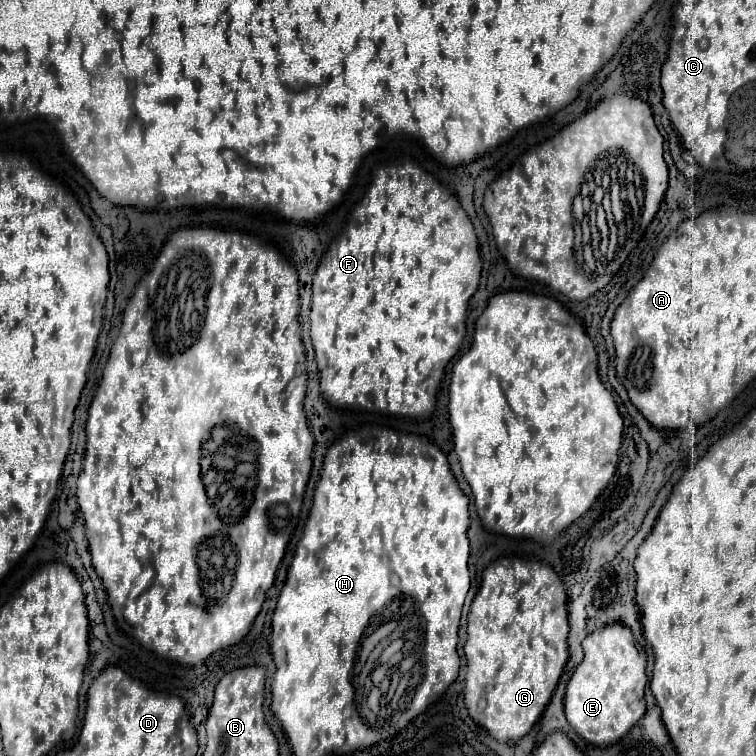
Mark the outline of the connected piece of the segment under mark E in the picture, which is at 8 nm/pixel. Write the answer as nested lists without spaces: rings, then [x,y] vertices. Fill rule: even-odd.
[[[621,623],[595,629],[583,641],[583,661],[567,683],[565,715],[569,725],[593,745],[611,745],[621,739],[645,713],[645,653],[637,649],[629,627]]]

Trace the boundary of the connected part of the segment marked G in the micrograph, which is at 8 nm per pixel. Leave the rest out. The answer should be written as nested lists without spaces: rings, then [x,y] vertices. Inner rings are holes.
[[[501,557],[497,566],[489,566],[483,573],[483,583],[473,599],[467,625],[467,675],[465,675],[465,705],[469,715],[479,721],[493,739],[501,743],[517,741],[531,731],[535,721],[541,717],[549,703],[563,665],[567,663],[567,591],[559,575],[549,563],[523,559],[523,557]]]

